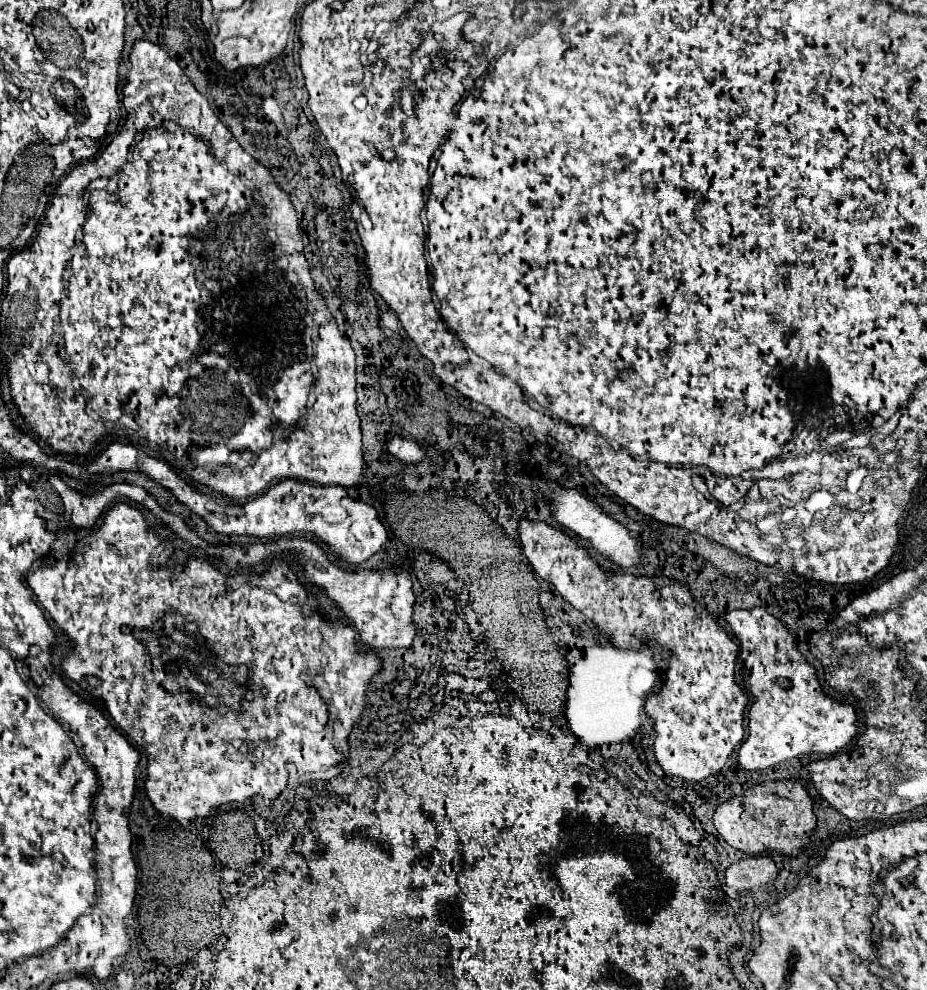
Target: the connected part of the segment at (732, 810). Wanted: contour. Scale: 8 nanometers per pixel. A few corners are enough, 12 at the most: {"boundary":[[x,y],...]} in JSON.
{"boundary":[[771,781],[715,811],[745,855],[797,857],[817,827],[795,781]]}

